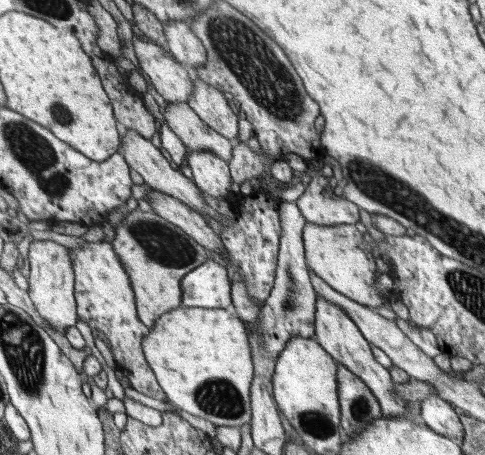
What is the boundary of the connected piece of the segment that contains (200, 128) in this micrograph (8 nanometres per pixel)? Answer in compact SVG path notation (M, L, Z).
M166 101L168 105L163 112L164 120L181 137L189 150L212 152L231 162L236 141L205 124L191 105Z

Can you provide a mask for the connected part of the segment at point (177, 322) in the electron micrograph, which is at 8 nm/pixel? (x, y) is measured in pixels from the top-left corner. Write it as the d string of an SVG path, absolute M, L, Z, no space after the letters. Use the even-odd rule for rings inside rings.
M182 305L164 314L143 341L143 352L157 375L159 384L174 407L192 415L210 420L217 426L240 427L253 420L251 387L253 387L255 364L247 328L233 309L197 308Z

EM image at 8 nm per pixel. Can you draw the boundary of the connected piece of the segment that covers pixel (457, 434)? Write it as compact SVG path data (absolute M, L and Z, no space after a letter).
M435 394L419 401L420 412L417 418L433 429L433 432L449 438L463 438L464 430L453 407Z

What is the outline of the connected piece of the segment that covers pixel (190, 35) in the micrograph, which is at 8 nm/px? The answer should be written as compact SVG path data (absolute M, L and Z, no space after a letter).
M170 20L165 24L168 48L174 58L193 72L208 61L208 50L193 32L192 26L182 20Z

